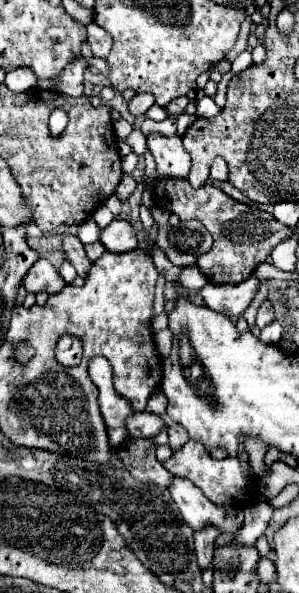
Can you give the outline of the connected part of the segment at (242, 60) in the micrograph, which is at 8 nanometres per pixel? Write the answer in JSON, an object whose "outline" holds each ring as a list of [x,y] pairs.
{"outline":[[[245,50],[232,62],[231,71],[234,74],[239,74],[245,69],[249,68],[251,65],[253,65],[251,52]]]}

